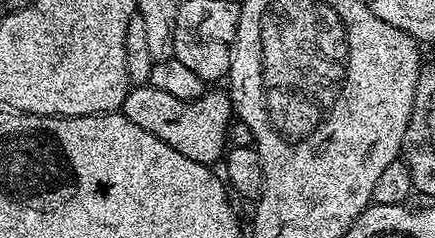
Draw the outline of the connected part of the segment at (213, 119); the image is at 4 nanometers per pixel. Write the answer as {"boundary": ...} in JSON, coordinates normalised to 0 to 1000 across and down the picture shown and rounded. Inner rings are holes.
{"boundary":[[[340,349],[310,357],[285,416],[280,479],[313,534],[340,550],[340,567],[359,567],[414,634],[414,651],[432,651],[432,668],[451,668],[451,685],[490,697],[492,676],[508,681],[524,626],[524,563],[533,538],[538,450],[526,387],[490,391],[476,382],[448,424],[405,416],[405,399],[386,399],[386,382],[368,382]]]}

